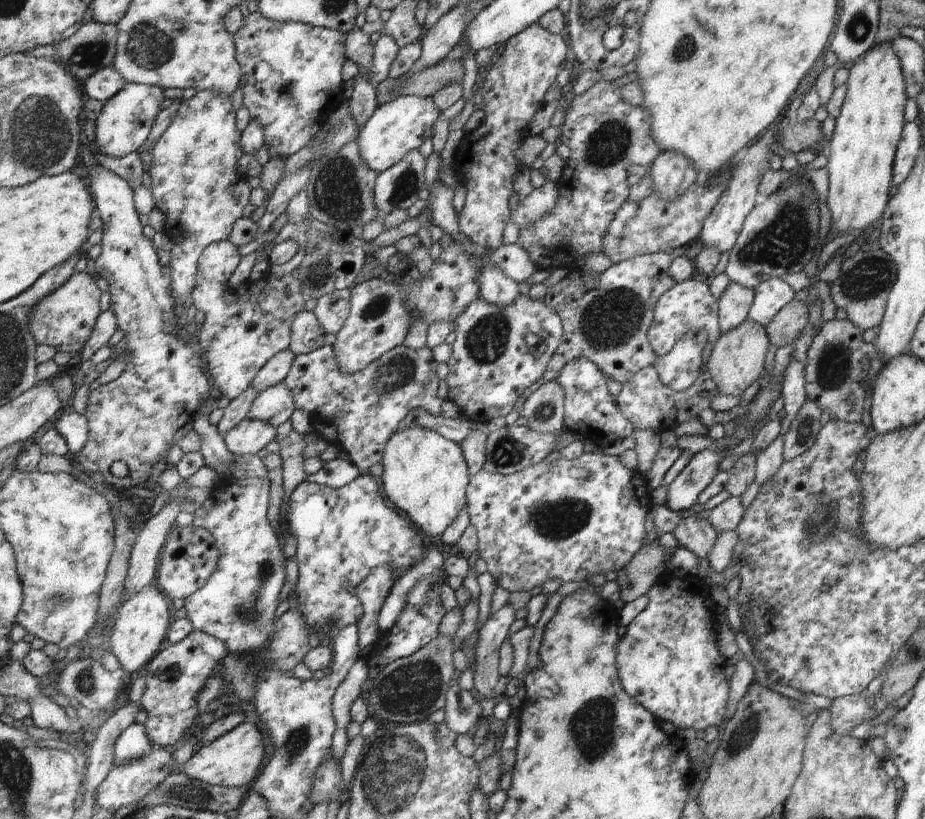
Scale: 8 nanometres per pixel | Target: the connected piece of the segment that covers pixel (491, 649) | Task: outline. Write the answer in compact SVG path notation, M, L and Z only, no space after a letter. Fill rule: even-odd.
M503 606L491 620L479 630L479 648L475 652L475 688L483 694L485 700L501 700L503 678L501 678L501 646L519 626L515 620L515 610Z

